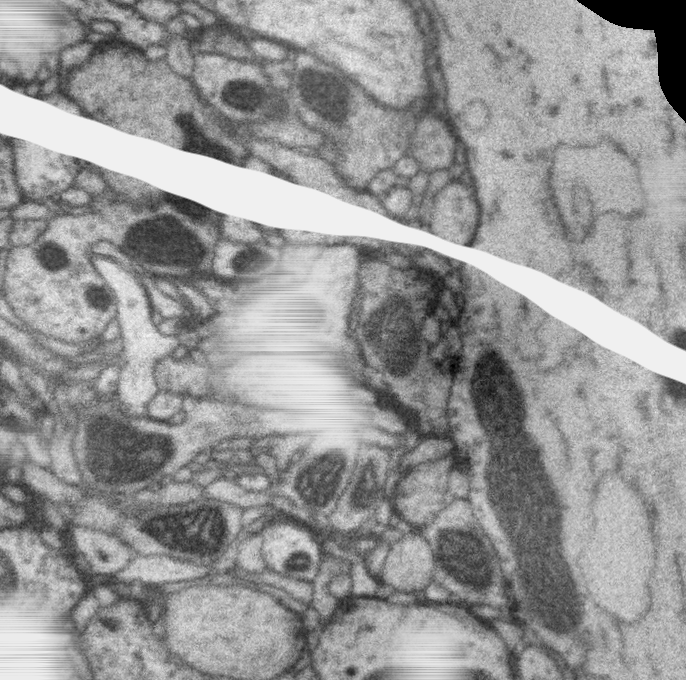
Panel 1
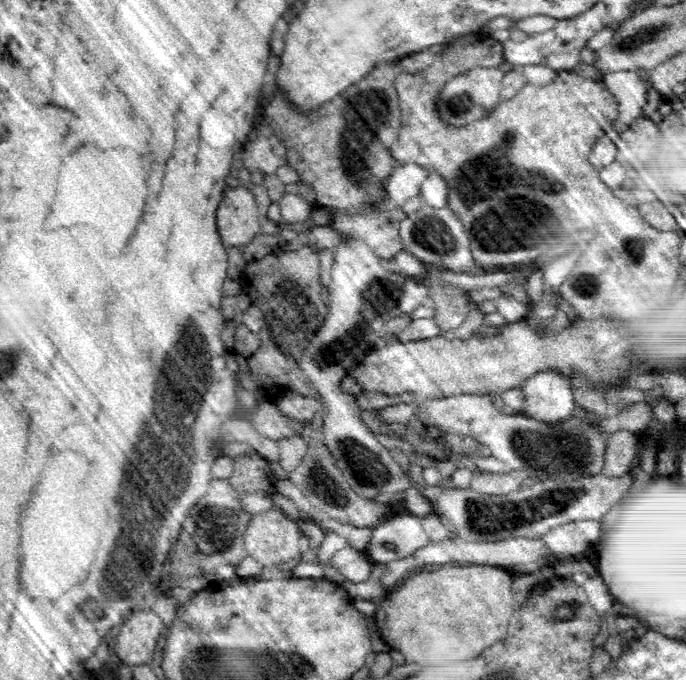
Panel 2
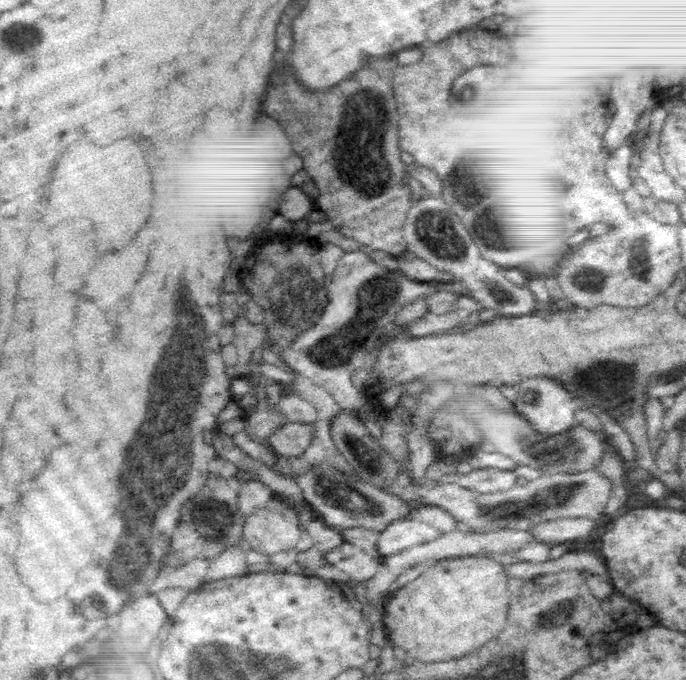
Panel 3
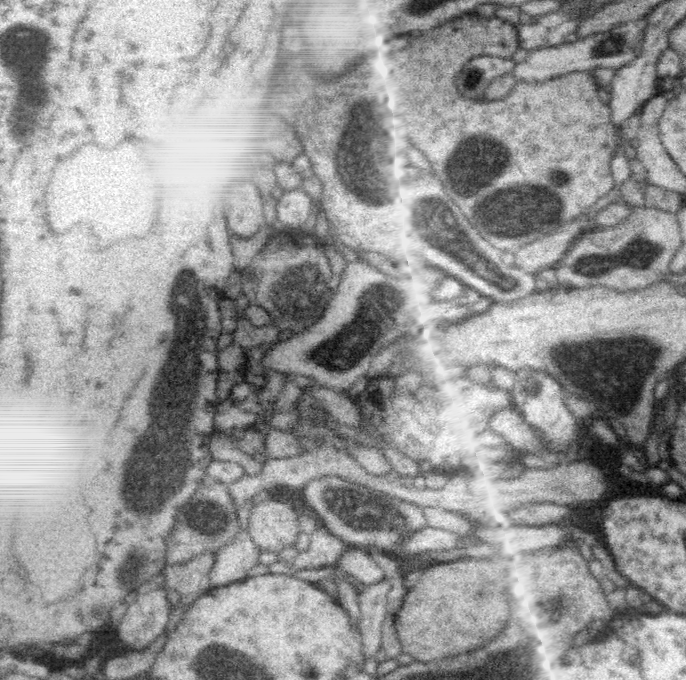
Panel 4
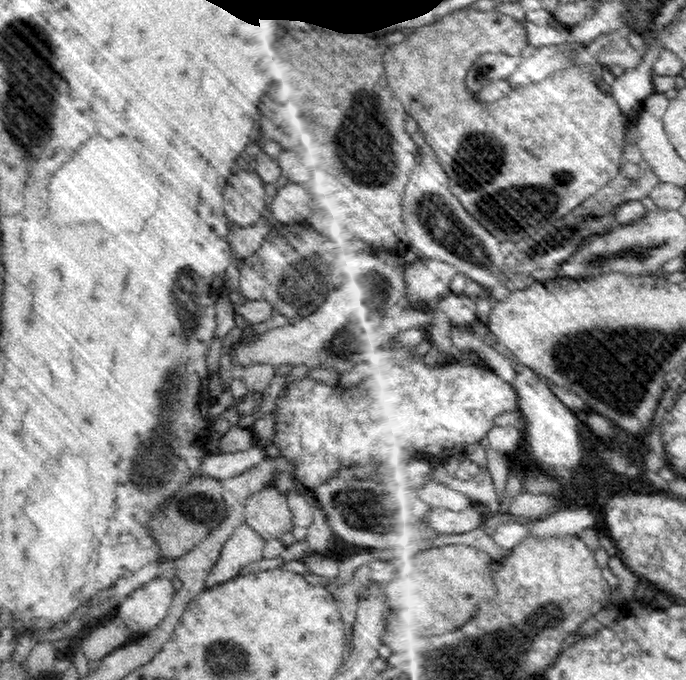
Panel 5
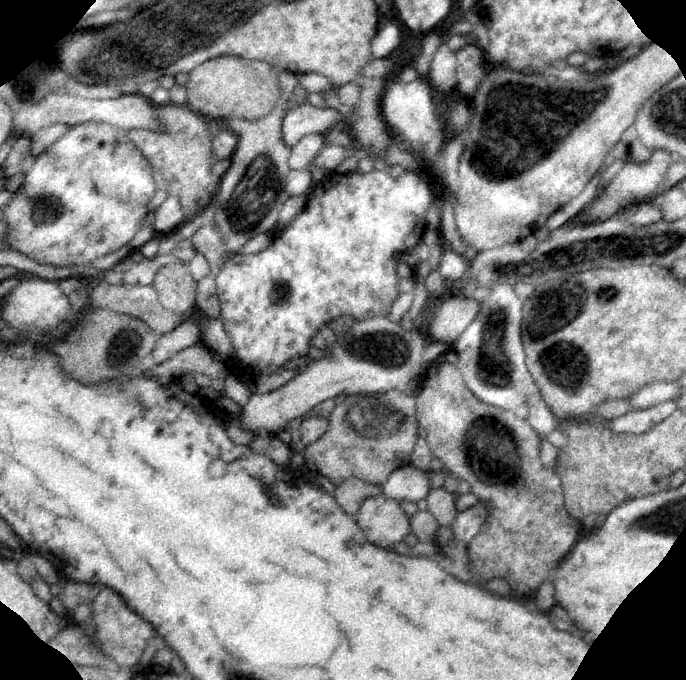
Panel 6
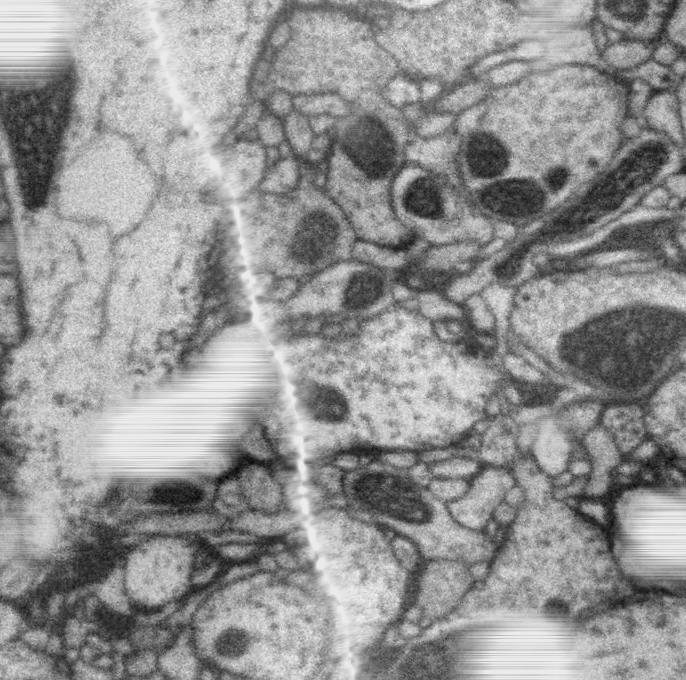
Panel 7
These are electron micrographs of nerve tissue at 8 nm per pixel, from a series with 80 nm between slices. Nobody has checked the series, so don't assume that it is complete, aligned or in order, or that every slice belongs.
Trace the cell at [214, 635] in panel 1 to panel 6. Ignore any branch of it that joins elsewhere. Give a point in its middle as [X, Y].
[221, 88]

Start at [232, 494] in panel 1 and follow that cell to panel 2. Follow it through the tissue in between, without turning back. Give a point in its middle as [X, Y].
[363, 296]

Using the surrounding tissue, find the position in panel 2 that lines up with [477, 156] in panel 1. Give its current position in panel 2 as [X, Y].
[213, 169]

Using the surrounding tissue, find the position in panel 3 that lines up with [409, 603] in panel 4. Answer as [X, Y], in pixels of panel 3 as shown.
[407, 595]

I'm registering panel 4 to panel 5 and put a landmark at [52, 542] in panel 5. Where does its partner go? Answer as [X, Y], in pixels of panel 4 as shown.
[52, 543]

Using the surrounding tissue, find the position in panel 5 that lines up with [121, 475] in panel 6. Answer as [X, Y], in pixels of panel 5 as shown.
[93, 408]

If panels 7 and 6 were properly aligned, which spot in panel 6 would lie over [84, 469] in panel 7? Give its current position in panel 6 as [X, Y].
[72, 440]

